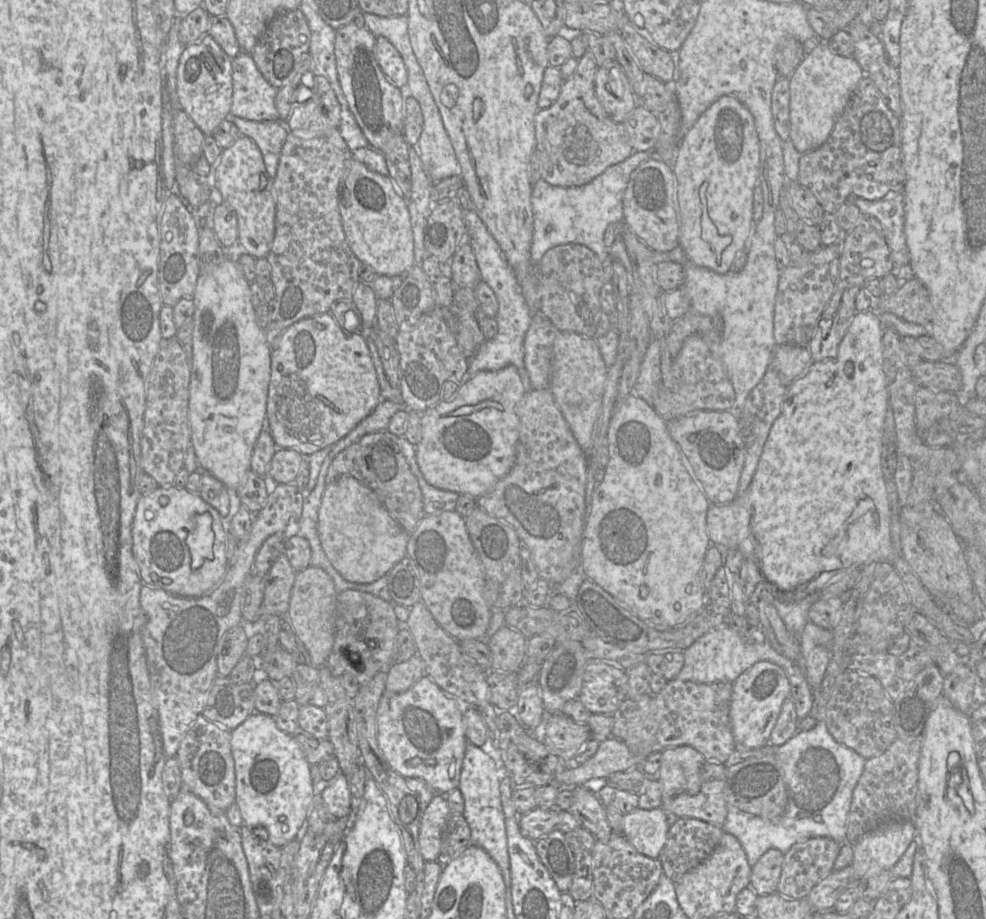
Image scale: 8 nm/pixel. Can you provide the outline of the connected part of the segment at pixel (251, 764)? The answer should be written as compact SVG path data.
M253 712L231 731L231 749L236 778L235 803L240 809L244 825L265 827L269 834L269 841L277 847L282 847L296 839L311 809L314 784L310 774L310 763L294 736L280 730L274 717Z

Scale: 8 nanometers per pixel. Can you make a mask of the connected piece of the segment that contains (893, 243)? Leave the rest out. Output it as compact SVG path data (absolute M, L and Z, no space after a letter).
M890 191L879 200L866 200L851 194L845 202L857 206L865 217L874 217L880 221L893 261L890 273L898 277L899 269L910 263L904 234L904 192Z

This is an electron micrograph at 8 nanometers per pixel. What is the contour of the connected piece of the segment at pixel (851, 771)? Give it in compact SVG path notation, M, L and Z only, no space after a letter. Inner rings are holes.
M814 700L809 716L818 721L811 730L797 730L792 738L781 746L769 743L756 749L736 748L724 763L728 767L750 757L775 755L784 774L787 804L778 822L772 823L768 819L745 813L735 807L728 807L722 829L738 839L751 867L767 850L775 848L785 854L795 843L811 837L828 837L839 844L846 841L847 817L852 795L866 759L835 741L826 727L825 708L819 707Z

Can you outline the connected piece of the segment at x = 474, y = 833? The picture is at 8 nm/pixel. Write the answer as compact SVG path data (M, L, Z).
M467 741L458 784L464 799L462 815L470 828L470 844L484 849L501 869L506 888L511 888L505 817L500 798L500 779L495 761L480 747Z

